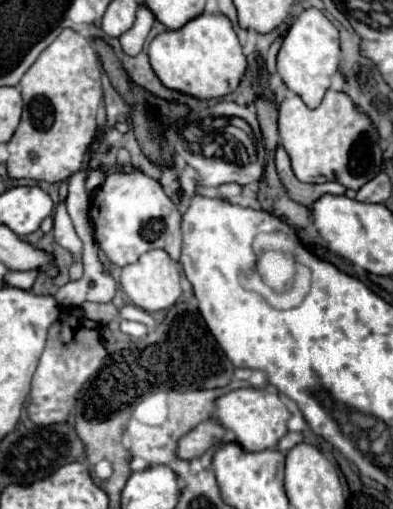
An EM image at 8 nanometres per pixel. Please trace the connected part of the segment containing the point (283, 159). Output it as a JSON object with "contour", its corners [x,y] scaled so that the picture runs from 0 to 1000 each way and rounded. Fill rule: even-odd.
{"contour":[[[707,285],[702,293],[702,308],[697,308],[697,320],[702,320],[702,336],[712,344],[712,356],[723,363],[723,371],[733,375],[738,391],[794,411],[799,399],[830,383],[830,379],[850,379],[850,383],[875,383],[875,367],[860,363],[855,356],[835,356],[835,360],[814,360],[814,363],[789,363],[789,360],[768,360],[753,352],[743,328],[738,328],[738,308],[733,301],[723,297],[718,285]]]}

